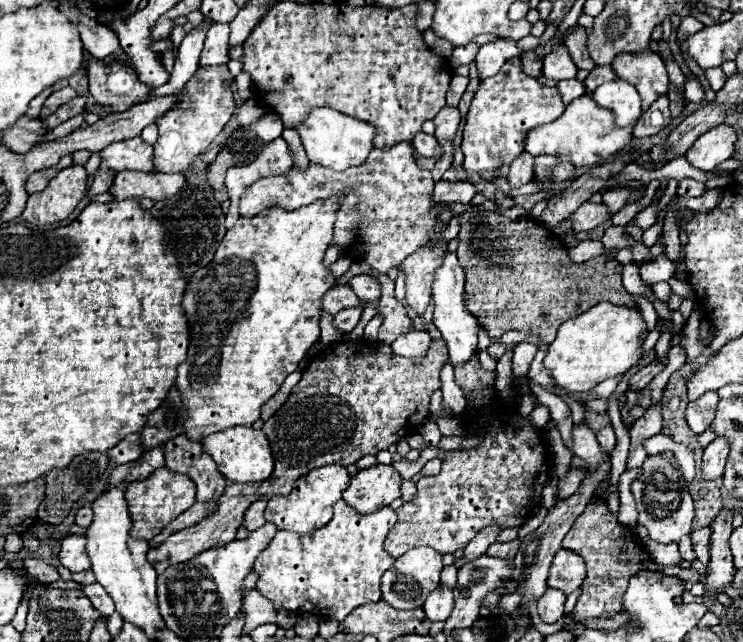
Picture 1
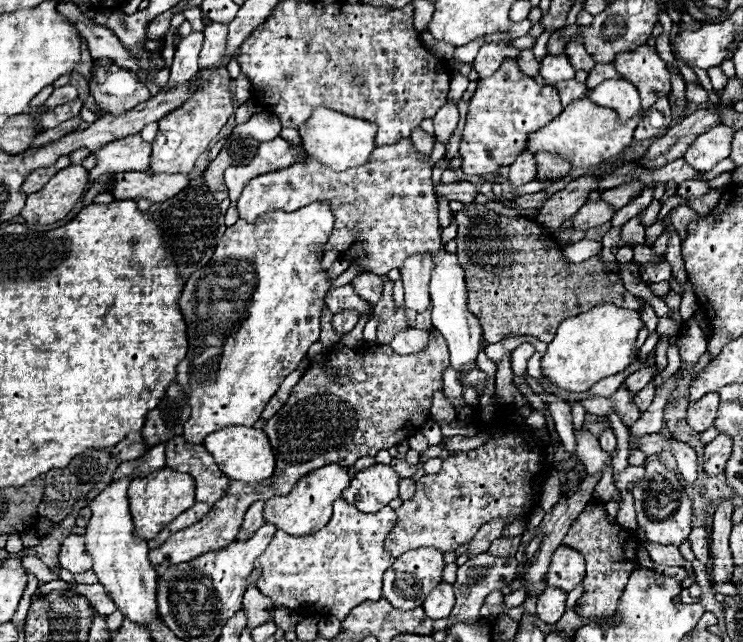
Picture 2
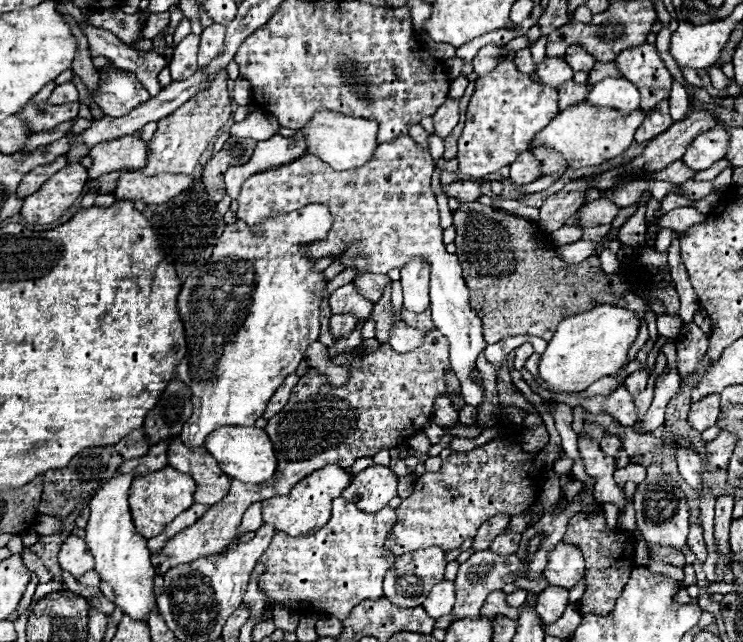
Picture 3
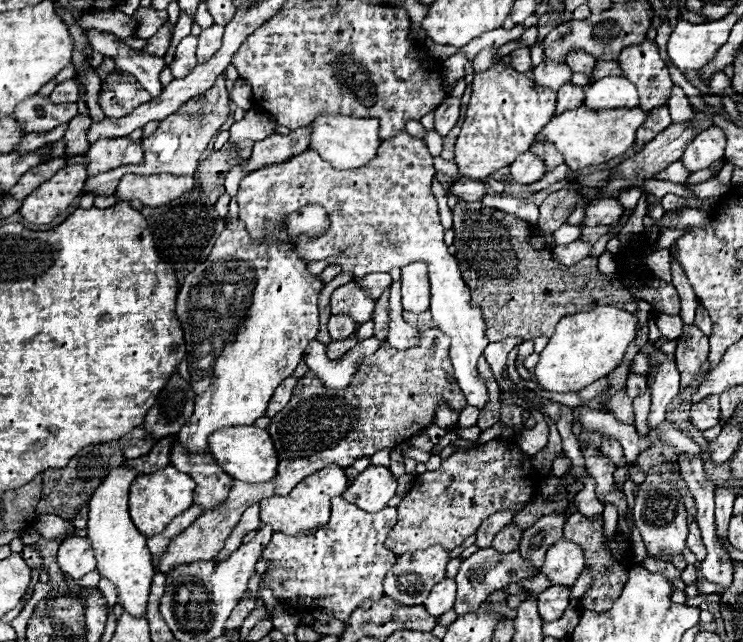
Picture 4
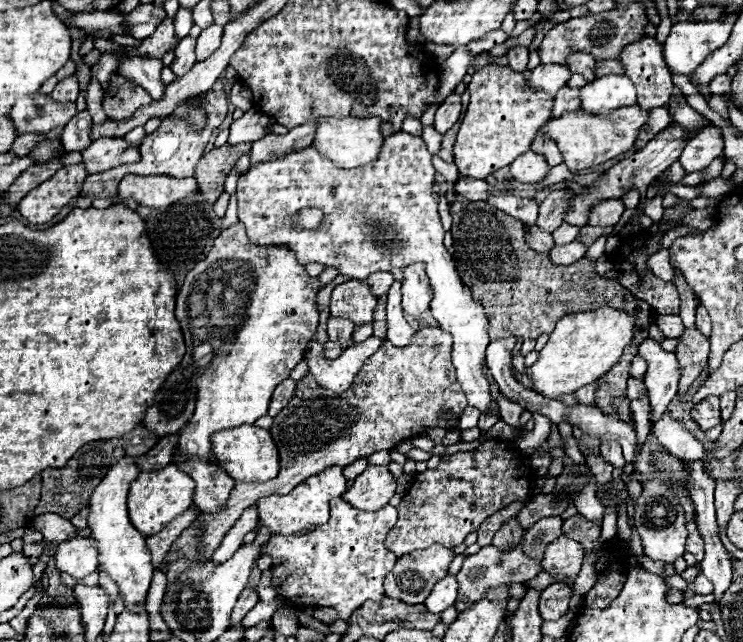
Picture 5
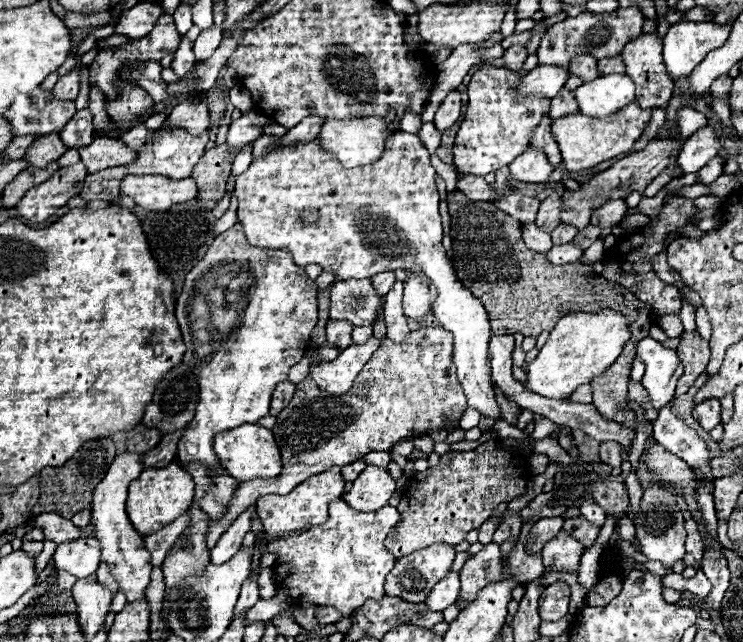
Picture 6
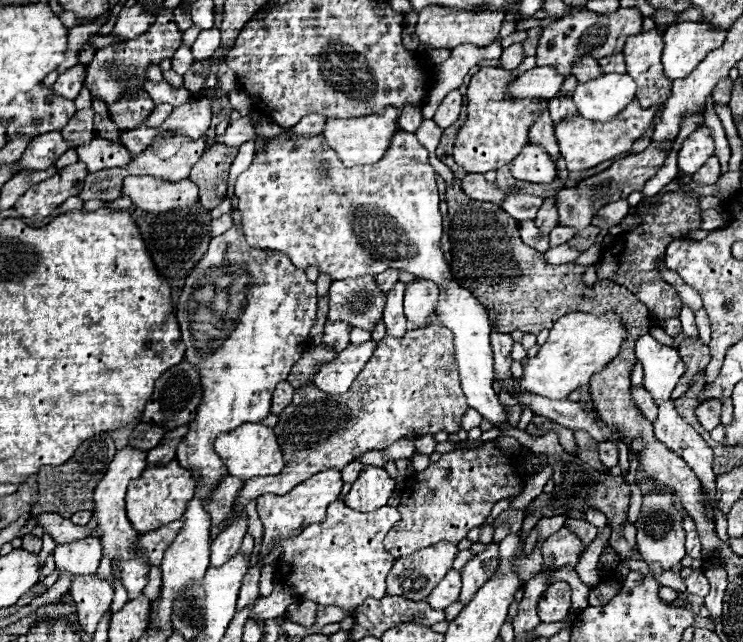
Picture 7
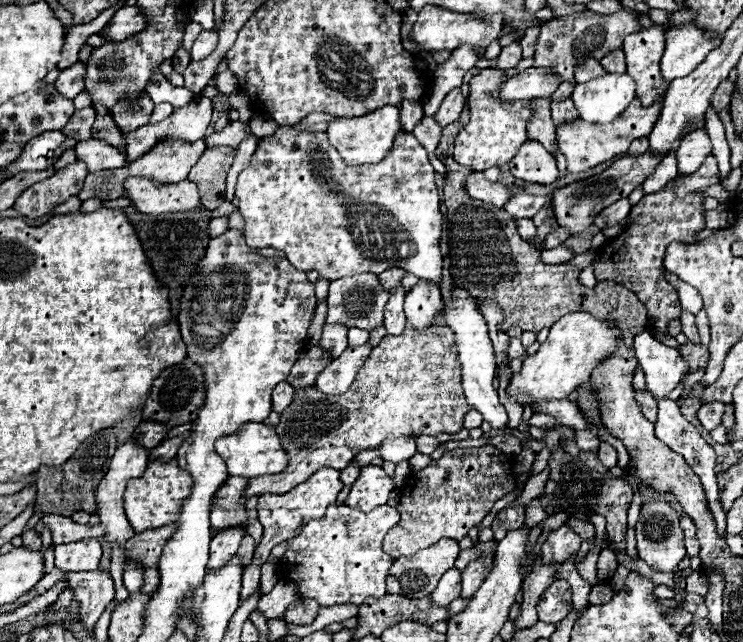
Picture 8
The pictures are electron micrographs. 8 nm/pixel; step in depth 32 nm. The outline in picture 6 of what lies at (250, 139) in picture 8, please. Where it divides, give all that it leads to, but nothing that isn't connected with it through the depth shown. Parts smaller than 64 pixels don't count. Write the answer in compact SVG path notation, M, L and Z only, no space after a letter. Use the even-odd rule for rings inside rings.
M249 143L243 150L236 156L232 166L231 175L237 177L245 172L252 163L252 143Z

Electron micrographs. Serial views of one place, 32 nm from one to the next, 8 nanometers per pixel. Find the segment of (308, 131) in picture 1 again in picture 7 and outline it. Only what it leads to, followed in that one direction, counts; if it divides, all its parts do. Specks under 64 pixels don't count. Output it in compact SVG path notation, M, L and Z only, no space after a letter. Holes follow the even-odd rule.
M386 108L384 114L372 114L372 116L362 116L362 118L346 118L346 120L328 118L322 134L326 138L326 146L338 154L344 166L348 168L364 166L364 164L374 164L384 156L390 144L390 138L398 130L396 120L398 120L398 112L394 108Z

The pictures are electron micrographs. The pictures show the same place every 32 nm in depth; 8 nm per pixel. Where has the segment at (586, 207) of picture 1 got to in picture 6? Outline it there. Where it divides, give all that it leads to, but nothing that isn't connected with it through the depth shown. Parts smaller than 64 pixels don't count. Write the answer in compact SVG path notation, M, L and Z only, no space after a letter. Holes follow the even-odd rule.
M610 200L610 202L604 202L600 208L594 210L592 218L590 218L590 224L592 226L600 226L600 228L612 228L612 226L618 226L620 220L624 218L626 214L626 202L624 200Z

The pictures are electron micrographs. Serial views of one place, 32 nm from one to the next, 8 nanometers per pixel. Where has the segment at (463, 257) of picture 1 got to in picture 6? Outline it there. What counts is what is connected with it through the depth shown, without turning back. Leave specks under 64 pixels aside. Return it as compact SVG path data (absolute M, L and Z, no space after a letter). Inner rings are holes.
M454 190L448 196L448 206L452 216L450 236L454 242L452 262L456 276L466 288L472 290L474 298L484 304L490 318L492 336L522 334L536 338L542 330L550 332L556 322L570 312L598 312L604 308L614 308L630 318L630 344L624 346L620 358L604 374L592 380L592 388L594 406L604 418L636 430L636 418L628 402L628 380L632 360L636 358L636 344L648 336L648 330L652 326L650 308L634 298L630 290L612 280L606 280L602 276L594 276L592 280L588 280L592 264L550 264L546 254L538 254L526 248L522 240L522 222L498 210L490 202L470 202L468 198L462 198L458 190ZM622 408L626 410L622 412Z

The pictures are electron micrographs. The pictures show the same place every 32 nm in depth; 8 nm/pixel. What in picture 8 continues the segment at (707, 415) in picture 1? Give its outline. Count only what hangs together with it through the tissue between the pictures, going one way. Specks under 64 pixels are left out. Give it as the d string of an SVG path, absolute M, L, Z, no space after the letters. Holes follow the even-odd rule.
M706 402L698 410L698 420L702 422L704 430L714 430L716 426L722 424L722 414L724 414L724 404L722 402Z

